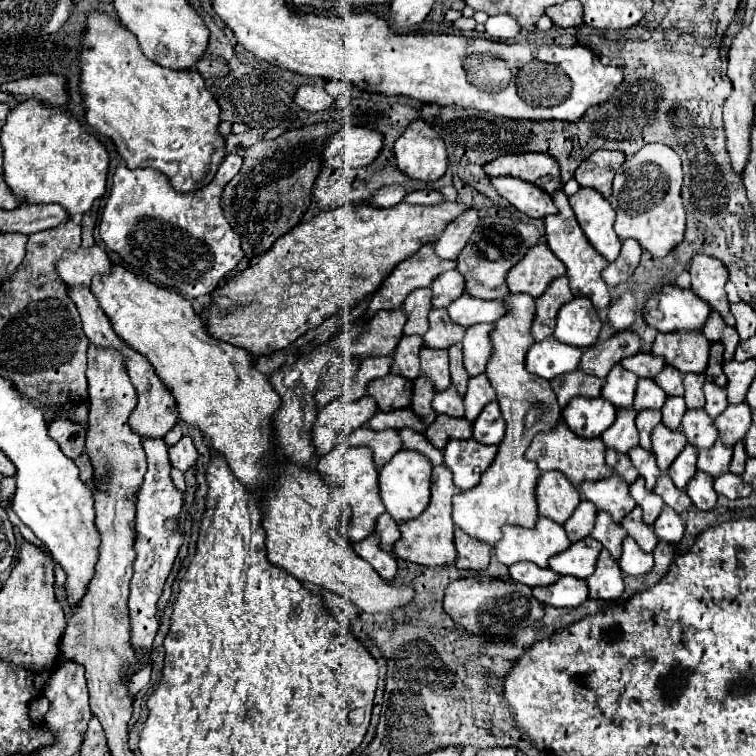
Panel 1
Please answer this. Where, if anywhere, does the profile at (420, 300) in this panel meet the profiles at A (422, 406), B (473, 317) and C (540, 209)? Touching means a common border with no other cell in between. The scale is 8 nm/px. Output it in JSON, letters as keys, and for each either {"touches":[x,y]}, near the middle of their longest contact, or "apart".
{"A":"apart","B":"apart","C":"apart"}

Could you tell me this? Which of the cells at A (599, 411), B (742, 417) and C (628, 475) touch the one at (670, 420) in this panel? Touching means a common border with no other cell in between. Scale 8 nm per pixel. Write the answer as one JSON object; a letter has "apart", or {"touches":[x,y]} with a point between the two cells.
{"A":"apart","B":"apart","C":"apart"}

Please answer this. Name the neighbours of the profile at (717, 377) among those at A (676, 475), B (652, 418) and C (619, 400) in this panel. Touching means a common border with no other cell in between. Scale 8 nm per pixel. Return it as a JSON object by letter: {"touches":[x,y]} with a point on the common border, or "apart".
{"A":"apart","B":"apart","C":"apart"}

